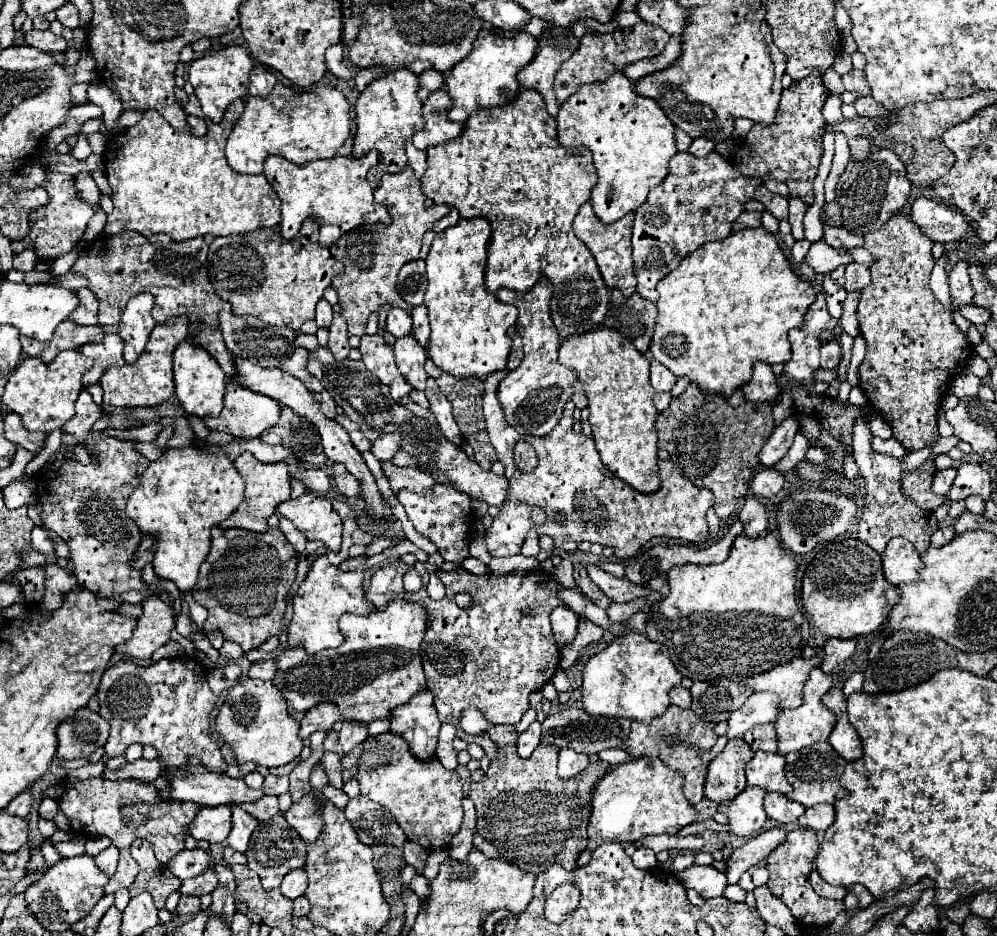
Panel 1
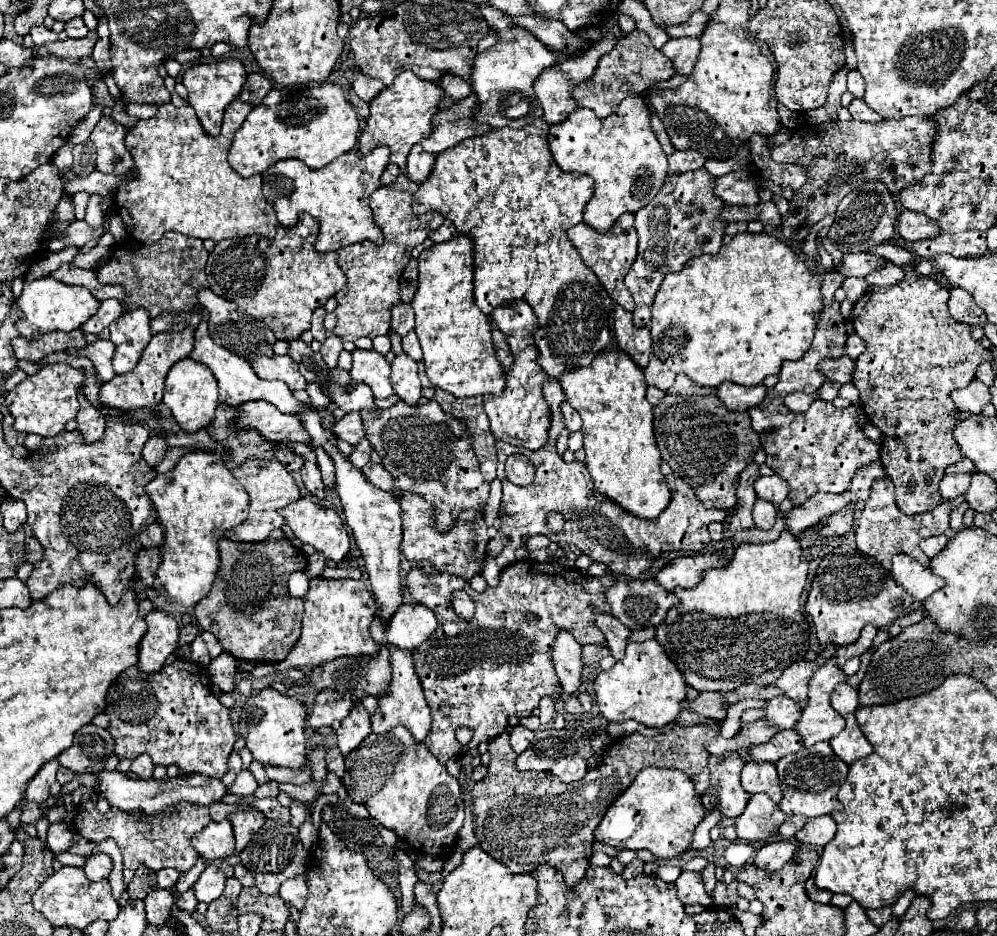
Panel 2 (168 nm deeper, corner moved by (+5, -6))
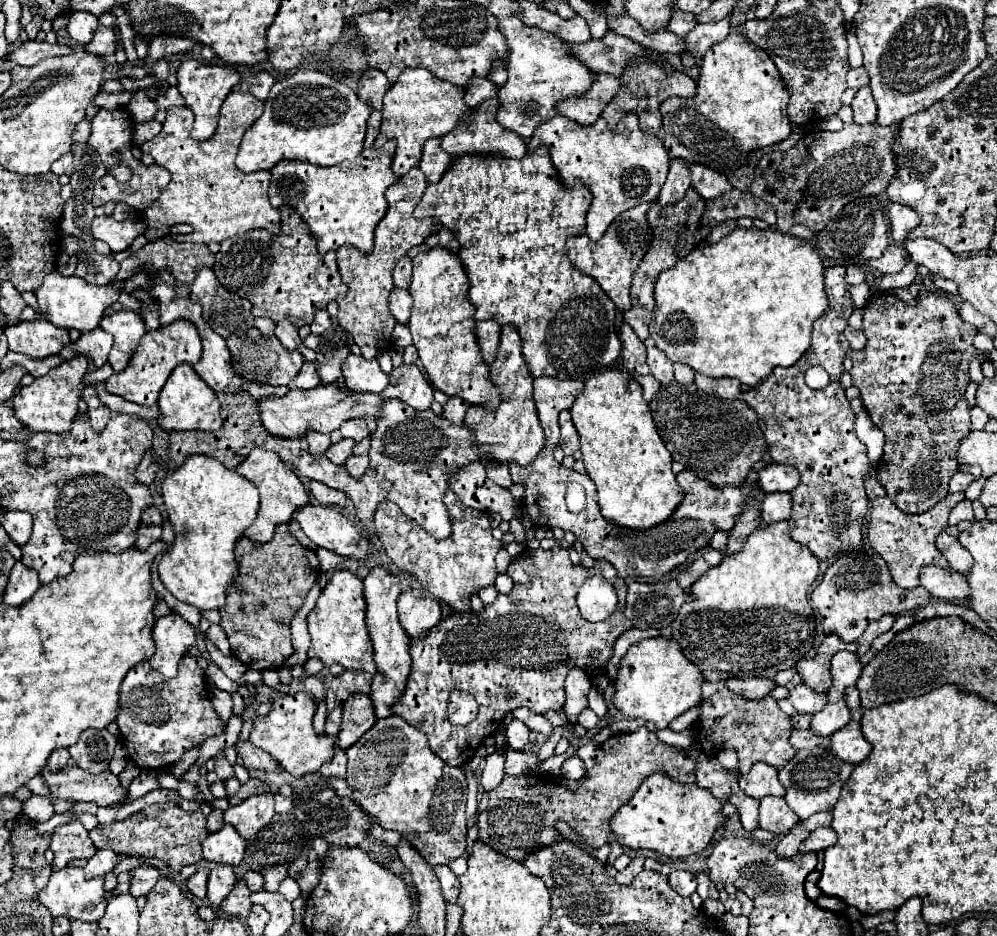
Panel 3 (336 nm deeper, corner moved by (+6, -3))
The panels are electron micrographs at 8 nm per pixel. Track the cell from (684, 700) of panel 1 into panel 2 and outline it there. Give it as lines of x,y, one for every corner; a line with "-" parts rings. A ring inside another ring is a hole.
700,693
700,697
692,703
684,701
682,703
684,709
692,709
696,713
702,713
710,719
722,721
726,717
726,709
728,709
728,701
724,699
724,693

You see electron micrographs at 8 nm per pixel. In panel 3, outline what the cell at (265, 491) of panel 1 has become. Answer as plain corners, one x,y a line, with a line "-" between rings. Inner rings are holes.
255,448
237,468
235,468
237,474
241,474
243,478
247,478
249,482
253,482
261,494
261,506
259,506
259,512
257,512
257,518
253,520
253,524
243,532
243,536
255,540
255,542
269,542
273,538
273,532
275,532
275,526
277,524
283,524
283,522
289,522
291,520
291,514
297,506
305,506
309,502
309,494
303,486
303,482
295,476
295,472
285,464
281,462
281,458
269,450
261,450
261,448

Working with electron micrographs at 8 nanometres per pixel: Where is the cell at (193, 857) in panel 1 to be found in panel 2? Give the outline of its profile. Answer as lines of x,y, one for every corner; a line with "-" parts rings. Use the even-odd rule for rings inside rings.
162,869
156,873
156,877
158,877
158,883
156,883
158,889
170,889
172,885
176,885
180,873
176,869

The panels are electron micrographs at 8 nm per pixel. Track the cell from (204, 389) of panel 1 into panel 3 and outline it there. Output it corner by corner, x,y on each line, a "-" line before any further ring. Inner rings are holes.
179,364
173,370
173,374
169,376
169,380
165,382
165,386
163,386
161,394
159,394
157,406
161,410
159,426
165,432
173,432
173,430
205,430
205,432
213,432
213,430
217,430
221,426
217,396
201,378
197,378
197,372
193,370
191,364

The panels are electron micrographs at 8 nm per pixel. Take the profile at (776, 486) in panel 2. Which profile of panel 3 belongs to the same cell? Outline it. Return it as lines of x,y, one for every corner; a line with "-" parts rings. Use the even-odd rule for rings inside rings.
769,464
759,474
759,486
769,492
791,492
799,484
799,472
789,464

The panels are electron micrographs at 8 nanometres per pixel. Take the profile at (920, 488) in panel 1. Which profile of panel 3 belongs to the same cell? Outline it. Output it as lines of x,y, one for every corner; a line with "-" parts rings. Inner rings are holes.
921,290
917,304
911,306
895,294
879,292
869,298
863,314
863,332
867,346
851,352
853,386
859,388
863,406
867,408
873,424
885,432
885,452
879,462
879,482
885,486
887,496
899,510
907,514
921,514
947,496
947,484
957,472
957,446
959,440
971,432
969,406
965,388
969,384
969,362
981,354
973,346
979,330
973,330
957,314
957,306
943,290

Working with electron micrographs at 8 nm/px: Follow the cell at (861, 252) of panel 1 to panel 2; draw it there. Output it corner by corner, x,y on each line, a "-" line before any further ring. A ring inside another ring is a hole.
890,261
880,271
866,275
868,285
894,285
894,283
900,283
900,279
904,279
904,271

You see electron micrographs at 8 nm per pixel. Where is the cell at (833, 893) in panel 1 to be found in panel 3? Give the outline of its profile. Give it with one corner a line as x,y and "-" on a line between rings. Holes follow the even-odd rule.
814,870
809,874
809,878
805,880
805,892
807,892
807,896
815,902
819,896
821,896
821,890
819,890
819,886
817,886
817,880
821,877
821,872

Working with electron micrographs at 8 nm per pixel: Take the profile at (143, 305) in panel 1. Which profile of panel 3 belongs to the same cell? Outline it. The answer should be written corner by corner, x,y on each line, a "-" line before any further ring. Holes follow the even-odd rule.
133,310
115,312
101,320
101,328
113,334
114,338
113,350
109,352
109,364
115,372
123,372
145,334
143,316

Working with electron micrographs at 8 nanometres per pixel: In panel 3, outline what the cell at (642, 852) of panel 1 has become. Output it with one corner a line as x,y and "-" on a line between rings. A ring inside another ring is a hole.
637,856
637,858
633,858
631,864
629,864
627,868
623,868
623,870
617,872
615,880
617,880
619,884
631,884
633,878
643,870
643,862
645,862
645,856

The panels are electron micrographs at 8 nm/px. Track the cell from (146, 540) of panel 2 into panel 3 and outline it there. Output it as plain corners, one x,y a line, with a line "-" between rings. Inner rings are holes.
149,506
149,510
145,510
145,512
141,514
141,522
143,522
143,524
161,526
161,524
163,524
163,514
161,514
155,506

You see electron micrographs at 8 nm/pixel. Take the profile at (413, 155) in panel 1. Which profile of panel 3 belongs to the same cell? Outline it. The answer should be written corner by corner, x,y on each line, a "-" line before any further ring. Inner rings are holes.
431,138
424,145
419,168
425,174
427,182
433,184
433,182
437,182
443,176
441,172
447,170
447,166
451,164
451,160
453,160
453,156
447,154
441,148
439,139

